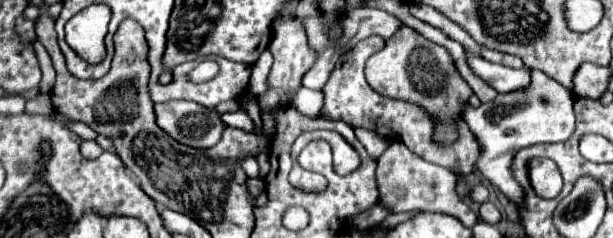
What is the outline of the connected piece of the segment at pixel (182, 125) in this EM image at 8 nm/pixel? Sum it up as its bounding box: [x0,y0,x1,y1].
[156,101,226,147]

